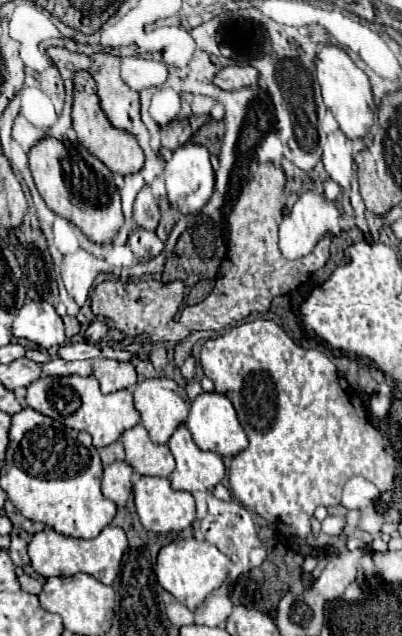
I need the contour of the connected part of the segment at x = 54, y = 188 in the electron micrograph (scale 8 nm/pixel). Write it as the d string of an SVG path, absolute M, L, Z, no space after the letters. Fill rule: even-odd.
M52 137L38 141L30 149L28 157L36 189L56 215L78 225L80 231L94 243L108 243L114 239L124 223L124 215L112 171L100 159L96 159L80 143L64 143Z

